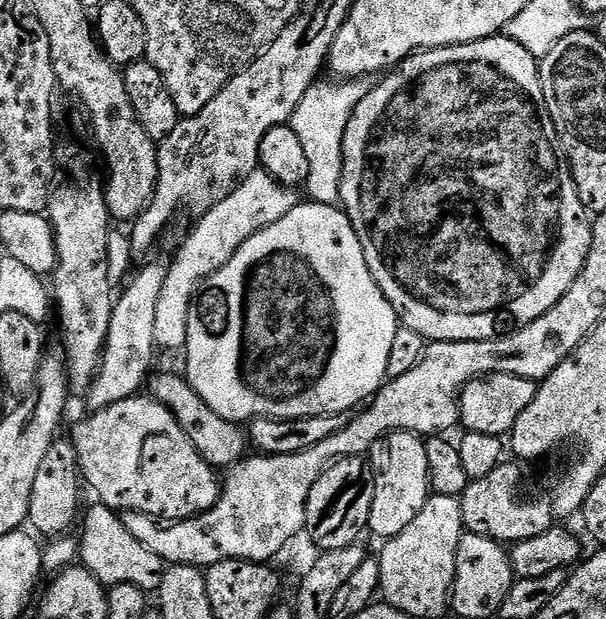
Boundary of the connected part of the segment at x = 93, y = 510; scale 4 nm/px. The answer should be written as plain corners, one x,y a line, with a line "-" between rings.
94,504
85,514
85,523
79,533
79,562
106,588
131,584
146,592
156,591
167,569
167,563
155,556
147,544
139,544
139,540
127,532
127,524
123,524
118,511
100,504

